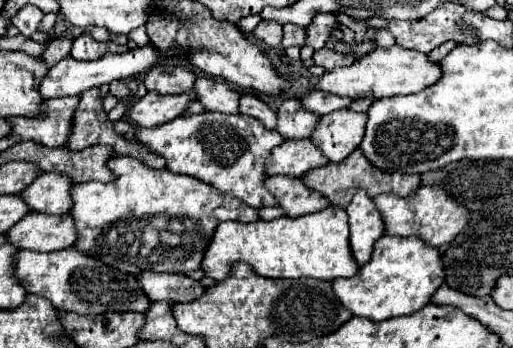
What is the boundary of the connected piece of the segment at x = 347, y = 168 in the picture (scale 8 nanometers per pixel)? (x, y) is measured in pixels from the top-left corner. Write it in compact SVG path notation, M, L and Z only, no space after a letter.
M359 148L353 150L353 154L349 154L339 164L327 164L327 166L309 170L305 176L301 176L301 180L309 190L323 194L333 206L339 206L339 208L347 208L347 204L351 202L351 198L357 190L365 190L367 196L373 198L377 194L407 196L419 188L419 176L417 174L413 174L413 176L409 176L409 174L385 174L385 172L377 170L375 166L371 166L371 162L361 154Z

